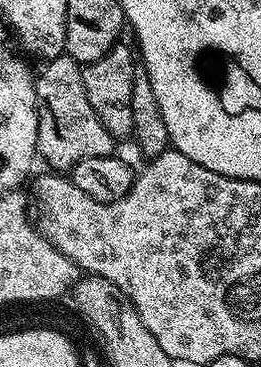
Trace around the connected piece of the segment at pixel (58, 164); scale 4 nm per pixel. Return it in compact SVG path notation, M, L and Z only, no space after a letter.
M63 54L44 64L42 71L35 75L35 97L37 98L38 113L38 156L45 158L46 168L57 173L68 172L81 159L114 154L115 140L111 133L103 131L103 123L95 117L95 109L91 109L91 101L87 101L87 93L83 89L81 76L82 64L75 62L70 55Z

